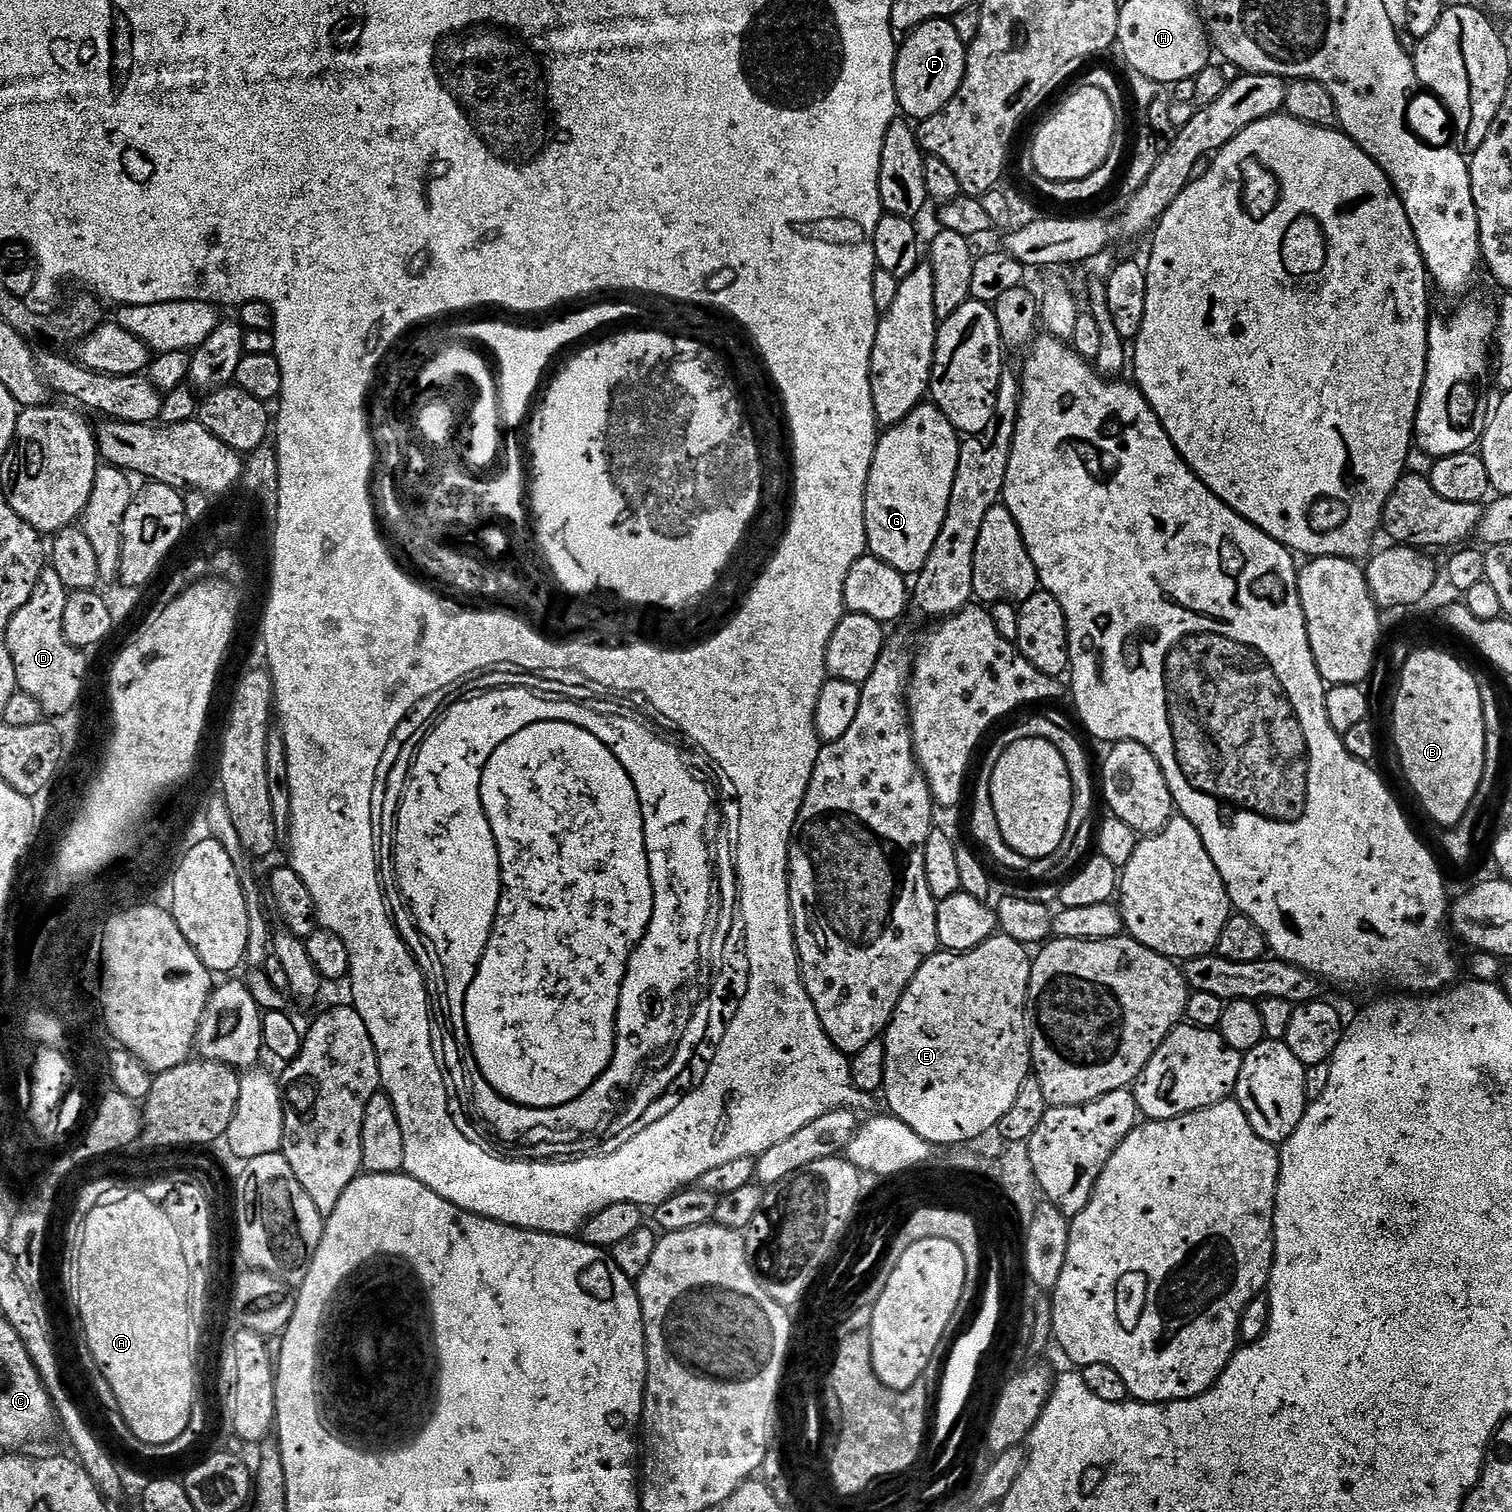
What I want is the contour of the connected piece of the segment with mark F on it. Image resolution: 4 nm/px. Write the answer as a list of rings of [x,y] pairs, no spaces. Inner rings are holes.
[[[951,19],[927,20],[925,24],[919,24],[914,31],[903,37],[896,54],[896,102],[899,111],[905,117],[913,116],[913,121],[916,122],[938,114],[950,102],[950,98],[958,94],[967,65],[968,48],[962,42],[962,38],[958,38]]]

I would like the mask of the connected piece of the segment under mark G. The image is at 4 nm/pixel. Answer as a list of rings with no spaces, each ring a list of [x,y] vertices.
[[[932,402],[918,405],[902,422],[879,433],[864,499],[871,555],[905,574],[919,574],[924,569],[934,542],[938,542],[942,522],[946,522],[961,443],[946,414]]]

